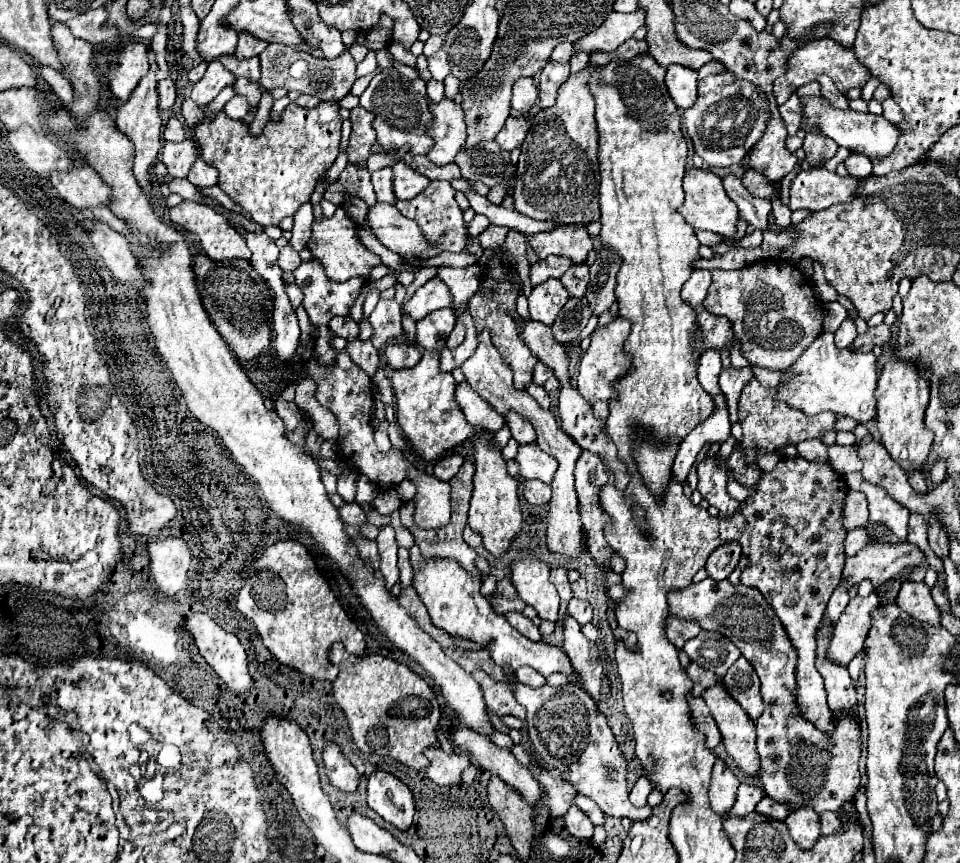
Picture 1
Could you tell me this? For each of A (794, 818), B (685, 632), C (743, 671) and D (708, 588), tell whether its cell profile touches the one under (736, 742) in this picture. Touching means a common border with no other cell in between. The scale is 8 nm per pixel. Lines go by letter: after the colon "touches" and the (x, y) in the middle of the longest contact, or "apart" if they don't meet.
A: apart
B: apart
C: touches (736, 701)
D: touches (757, 750)

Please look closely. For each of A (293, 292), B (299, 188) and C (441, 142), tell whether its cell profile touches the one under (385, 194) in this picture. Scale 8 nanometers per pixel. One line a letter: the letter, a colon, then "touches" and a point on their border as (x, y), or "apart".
A: apart
B: apart
C: apart

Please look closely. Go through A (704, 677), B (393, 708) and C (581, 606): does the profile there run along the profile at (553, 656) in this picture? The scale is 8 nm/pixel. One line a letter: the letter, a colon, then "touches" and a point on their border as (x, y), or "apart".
A: apart
B: apart
C: apart

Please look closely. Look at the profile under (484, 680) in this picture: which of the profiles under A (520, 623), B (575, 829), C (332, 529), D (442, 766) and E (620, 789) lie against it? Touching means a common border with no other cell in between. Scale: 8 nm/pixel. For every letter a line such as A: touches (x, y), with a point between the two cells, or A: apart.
A: apart
B: apart
C: touches (480, 688)
D: apart
E: touches (519, 703)

